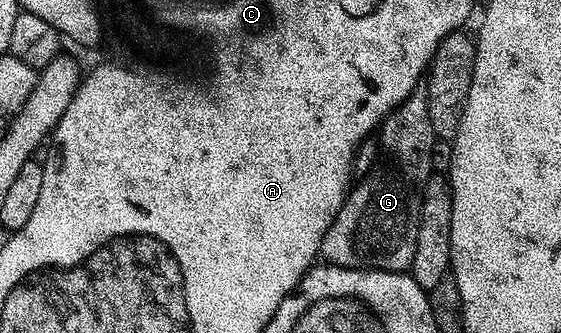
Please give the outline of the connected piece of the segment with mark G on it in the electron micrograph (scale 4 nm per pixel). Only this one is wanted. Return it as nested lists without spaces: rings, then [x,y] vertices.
[[[397,110],[384,117],[378,129],[380,160],[378,156],[378,163],[365,175],[369,176],[349,191],[330,230],[326,230],[320,256],[328,259],[329,265],[341,270],[374,272],[407,273],[411,269],[418,205],[422,185],[429,179],[428,171],[432,168],[434,137],[427,115],[403,116],[402,113]]]

